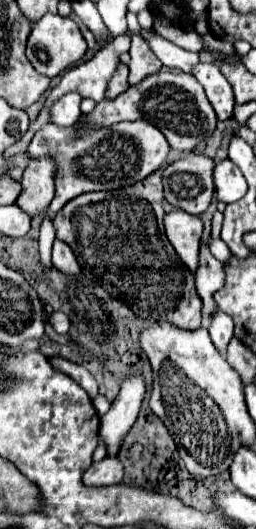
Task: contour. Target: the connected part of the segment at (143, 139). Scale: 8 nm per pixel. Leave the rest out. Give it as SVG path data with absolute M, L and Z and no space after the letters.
M133 120L133 122L119 122L117 126L109 130L93 130L85 138L77 138L75 134L77 126L69 126L61 130L59 126L47 124L41 130L35 132L29 154L31 158L43 158L45 154L53 154L57 160L57 178L55 178L55 198L51 200L47 214L41 224L39 232L39 252L41 252L41 262L45 266L51 264L51 246L55 240L55 228L53 228L53 218L55 214L75 196L85 194L85 192L99 192L99 190L117 190L117 188L127 188L133 186L147 176L151 176L155 170L159 170L165 160L169 158L169 142L165 136L149 122L145 120Z

